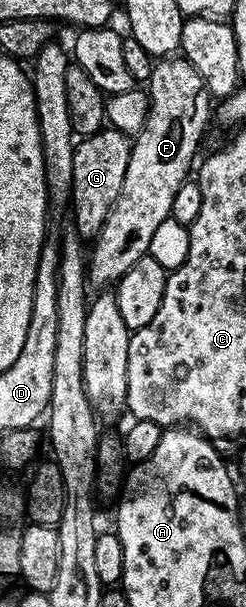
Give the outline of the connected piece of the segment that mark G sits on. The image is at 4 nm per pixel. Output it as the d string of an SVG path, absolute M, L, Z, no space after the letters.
M104 127L96 135L81 138L75 144L72 159L72 209L74 205L73 232L82 239L93 239L104 227L120 187L124 187L124 174L128 172L131 138L118 129Z

